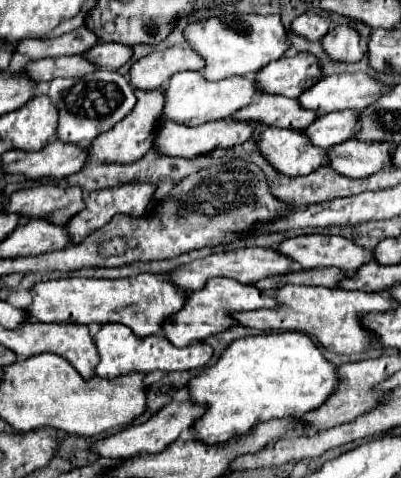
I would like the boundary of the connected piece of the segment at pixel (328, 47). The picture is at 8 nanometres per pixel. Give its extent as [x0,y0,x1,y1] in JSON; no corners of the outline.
[322,26,364,62]

